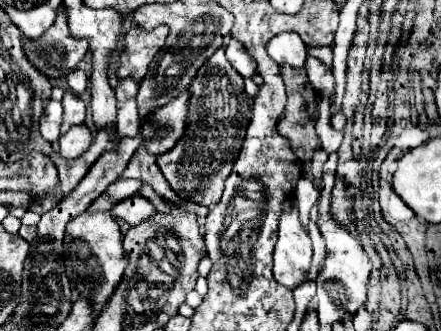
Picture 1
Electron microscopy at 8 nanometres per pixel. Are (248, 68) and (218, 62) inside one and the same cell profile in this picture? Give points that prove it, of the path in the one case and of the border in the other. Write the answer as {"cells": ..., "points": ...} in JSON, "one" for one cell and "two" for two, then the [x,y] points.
{"cells":"two","points":[[230,37],[229,45],[225,49],[225,55],[227,55],[227,59],[235,68],[235,71],[242,75],[244,80]]}

